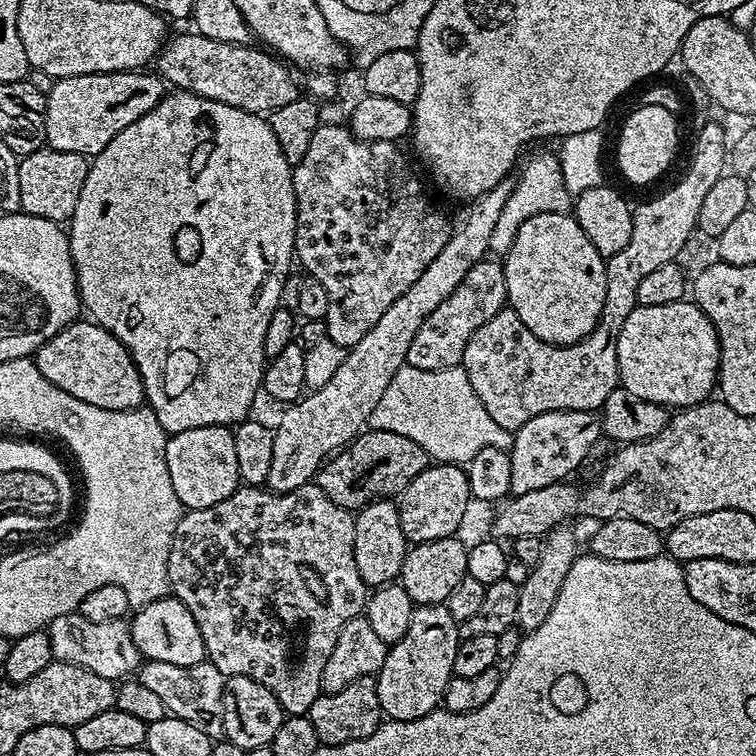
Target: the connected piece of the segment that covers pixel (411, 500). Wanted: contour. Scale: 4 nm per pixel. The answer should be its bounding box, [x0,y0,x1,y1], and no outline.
[398,463,472,545]

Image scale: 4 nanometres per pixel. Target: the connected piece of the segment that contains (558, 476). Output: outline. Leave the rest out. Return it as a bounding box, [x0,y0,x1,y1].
[510,410,602,494]

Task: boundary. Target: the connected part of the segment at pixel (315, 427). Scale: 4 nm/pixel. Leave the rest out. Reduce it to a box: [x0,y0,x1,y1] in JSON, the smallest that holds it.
[265,179,512,493]

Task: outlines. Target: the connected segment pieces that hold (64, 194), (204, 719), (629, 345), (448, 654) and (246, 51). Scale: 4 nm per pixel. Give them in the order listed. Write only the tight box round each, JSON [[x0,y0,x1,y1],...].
[[18,146,89,221],[138,660,224,741],[618,298,720,410],[375,603,461,720],[158,30,302,116]]

